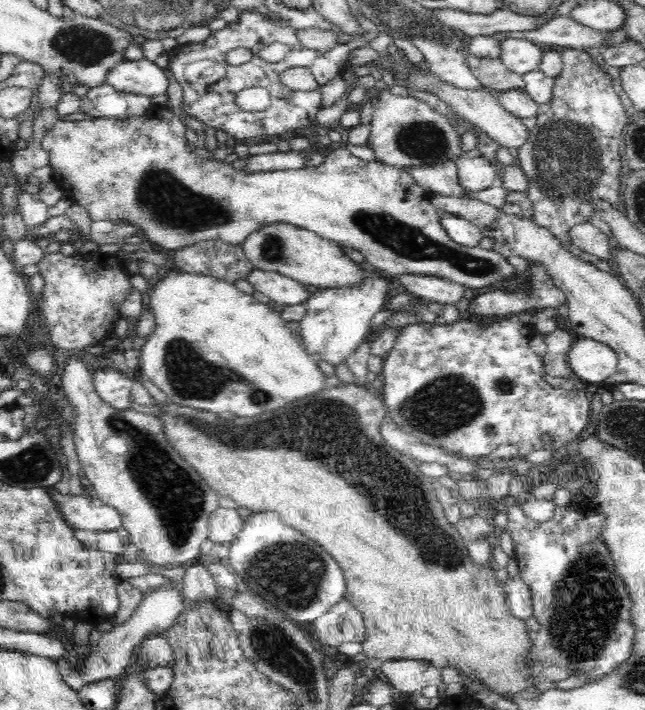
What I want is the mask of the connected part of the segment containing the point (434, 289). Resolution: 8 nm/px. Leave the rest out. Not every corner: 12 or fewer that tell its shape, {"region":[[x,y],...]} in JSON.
{"region":[[438,277],[398,278],[410,295],[456,306],[470,297],[462,286]]}

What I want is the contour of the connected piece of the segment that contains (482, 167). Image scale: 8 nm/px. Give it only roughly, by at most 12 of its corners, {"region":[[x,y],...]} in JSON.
{"region":[[483,158],[457,160],[459,185],[467,194],[497,184]]}

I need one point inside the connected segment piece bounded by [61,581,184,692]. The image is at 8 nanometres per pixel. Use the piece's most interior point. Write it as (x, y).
(158, 611)

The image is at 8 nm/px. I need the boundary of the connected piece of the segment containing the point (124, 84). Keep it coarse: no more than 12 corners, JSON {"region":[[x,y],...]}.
{"region":[[145,58],[112,68],[107,85],[150,98],[167,94],[166,72]]}

